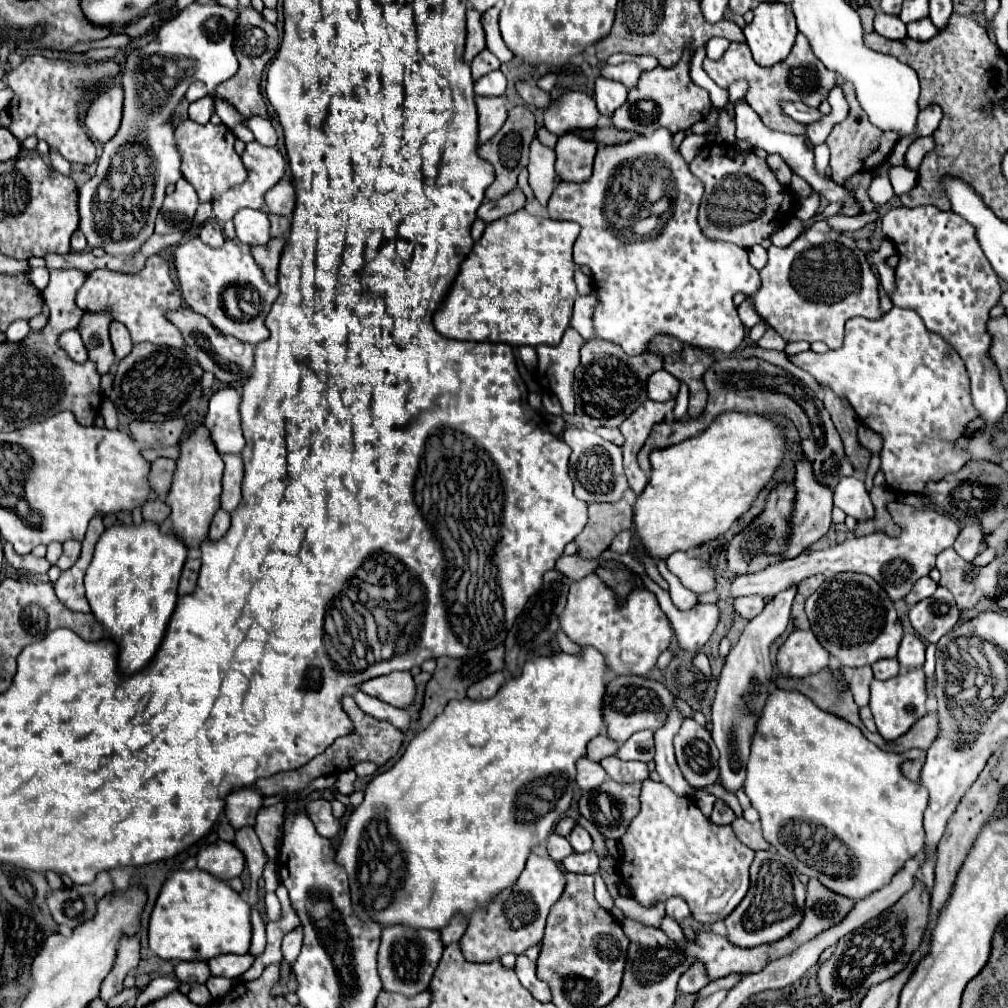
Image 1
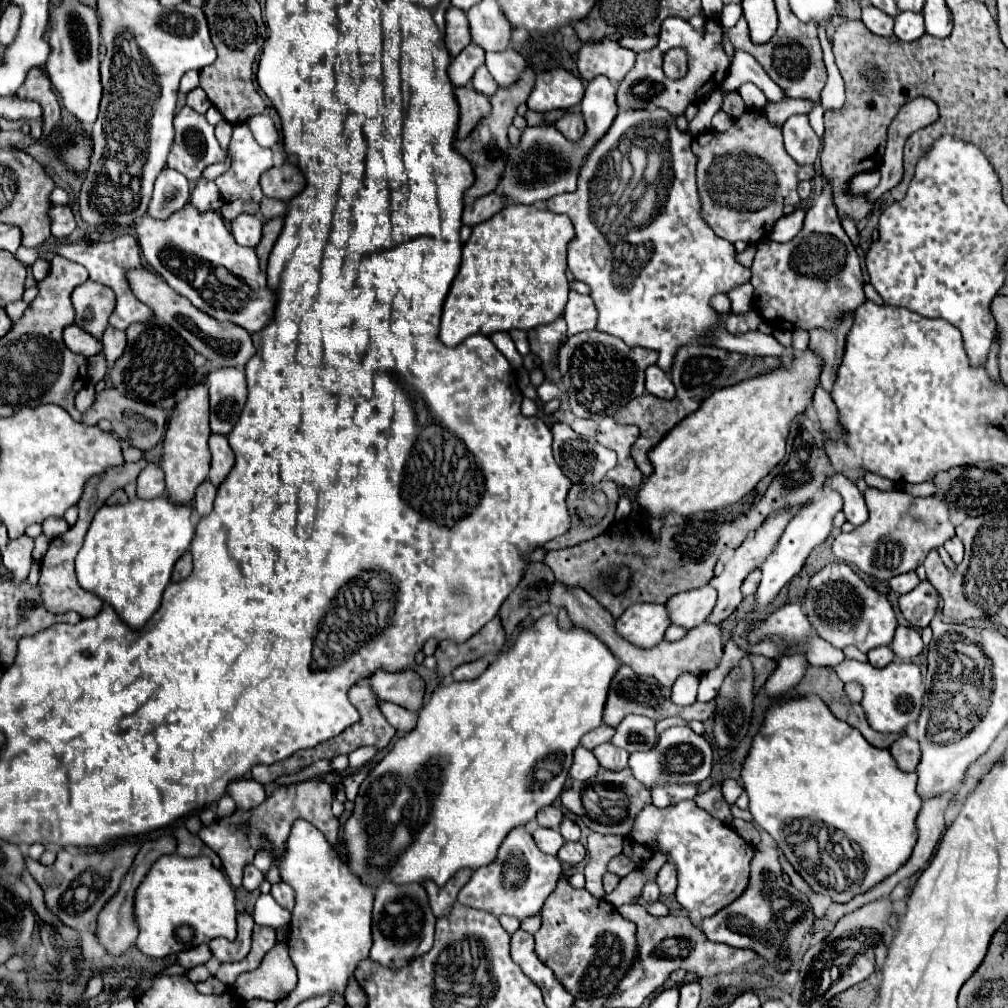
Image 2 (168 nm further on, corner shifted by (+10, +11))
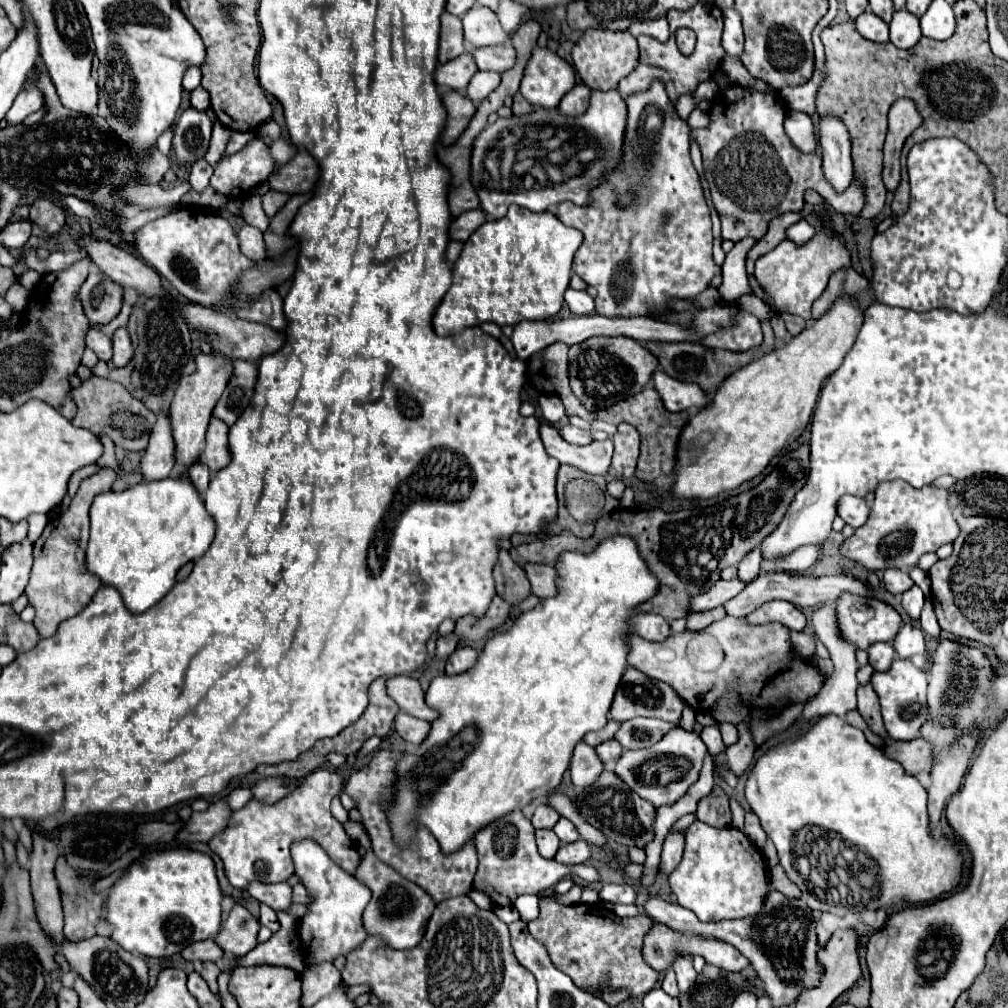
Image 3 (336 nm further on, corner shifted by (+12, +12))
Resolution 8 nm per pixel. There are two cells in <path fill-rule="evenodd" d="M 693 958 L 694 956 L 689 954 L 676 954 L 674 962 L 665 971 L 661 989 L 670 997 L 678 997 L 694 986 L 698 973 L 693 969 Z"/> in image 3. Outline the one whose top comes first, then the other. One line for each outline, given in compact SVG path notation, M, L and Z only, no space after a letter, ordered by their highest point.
M676 954L674 962L671 963L670 968L676 975L680 994L686 993L696 982L698 973L693 969L693 958L694 956L689 954Z
M667 968L665 971L665 977L663 977L663 983L661 983L661 989L666 991L667 995L670 997L678 997L680 991L678 989L678 984L676 981L676 975L671 968Z

